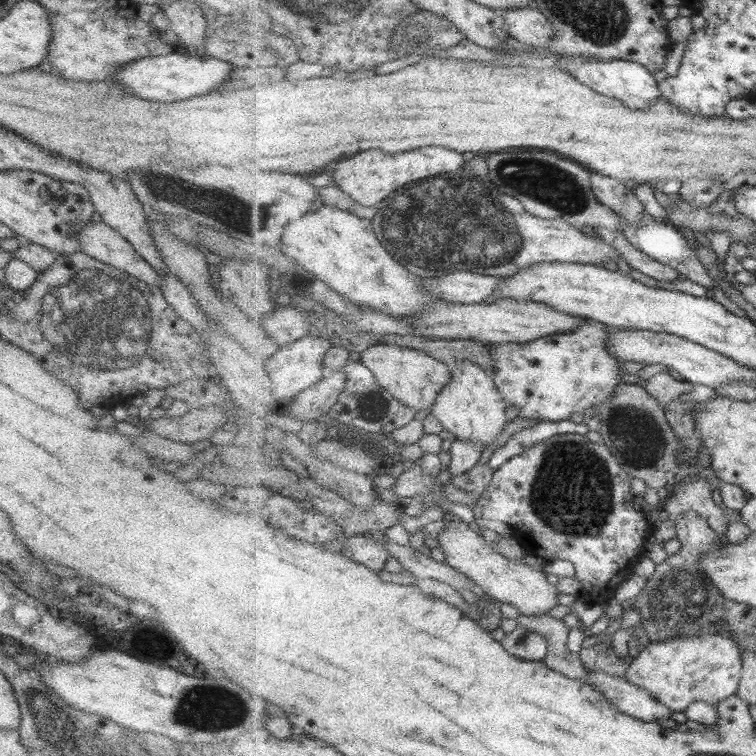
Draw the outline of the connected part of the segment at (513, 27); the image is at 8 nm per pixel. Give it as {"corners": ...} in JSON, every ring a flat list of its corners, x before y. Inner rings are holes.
{"corners":[[535,4,503,11,510,36,524,45,549,51,554,39,554,24]]}

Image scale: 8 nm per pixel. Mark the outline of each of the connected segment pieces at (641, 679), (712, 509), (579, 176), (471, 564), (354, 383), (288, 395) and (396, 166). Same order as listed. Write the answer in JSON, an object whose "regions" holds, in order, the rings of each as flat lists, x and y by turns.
{"regions":[[[708,634,644,642,639,655,629,661,626,677,648,690,672,712,685,712,694,702,717,704,738,693,744,673,741,646,729,636]],[[691,477,693,477,691,483,679,487,675,491,673,498,665,502,667,505,663,509,671,514,669,519,676,524,679,513,694,510,710,523,710,527,718,535,726,535,729,522,727,522,727,518,723,514,723,508,713,499,713,494,711,493,711,488,709,488,707,480,702,477]],[[515,147,501,150,495,154,489,154,489,178,505,192,511,194,513,198,518,198,523,206,535,216,555,220,556,218,565,218,567,222,575,227,591,226,596,231,597,236,602,236,607,240,607,245,615,247,619,255,627,264,653,278,654,280,673,283,675,280,681,281,684,276,675,270,671,265,665,265,653,259,641,250,637,250,631,242,626,240,623,234,622,220,618,214,609,207,606,207,592,190,591,170,559,158,557,154,547,154,541,152,539,148]],[[450,519,443,531,436,537,446,554,446,563,465,573,480,586,486,596,516,606,521,615,545,616,557,606,557,586,550,584,540,567,529,566,521,560,506,558,483,536,469,528,469,523,459,519]],[[360,360,349,361,343,368,347,375,347,386,341,394,339,402,327,414,327,419,359,428,361,431,390,435,395,430,403,429,411,420,415,420,414,408,404,405,383,386,379,385,371,370]],[[312,334,297,342,278,347,278,351,266,360,266,370,273,382,273,395,277,402,283,406,303,393,303,390,311,389,328,375,322,358,326,356,328,350,331,350,331,347,333,344,330,340]],[[428,146,398,153,367,150,347,160,340,160,335,164,335,168,330,168,329,173,333,184,341,191,350,195,358,204,371,208,377,207,386,196,395,192,395,188,441,173,457,172,459,168,463,168,465,162,463,154,447,150,444,146]]]}

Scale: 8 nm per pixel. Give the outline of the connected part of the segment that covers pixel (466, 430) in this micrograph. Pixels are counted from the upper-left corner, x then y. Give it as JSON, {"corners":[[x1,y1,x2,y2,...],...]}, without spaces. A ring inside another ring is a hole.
{"corners":[[463,359,451,367,451,384,438,396,430,412,437,418,441,428,452,434,453,439,470,440,486,448,493,444,501,430,507,426,505,418,506,398,499,392,498,385,488,370]]}

